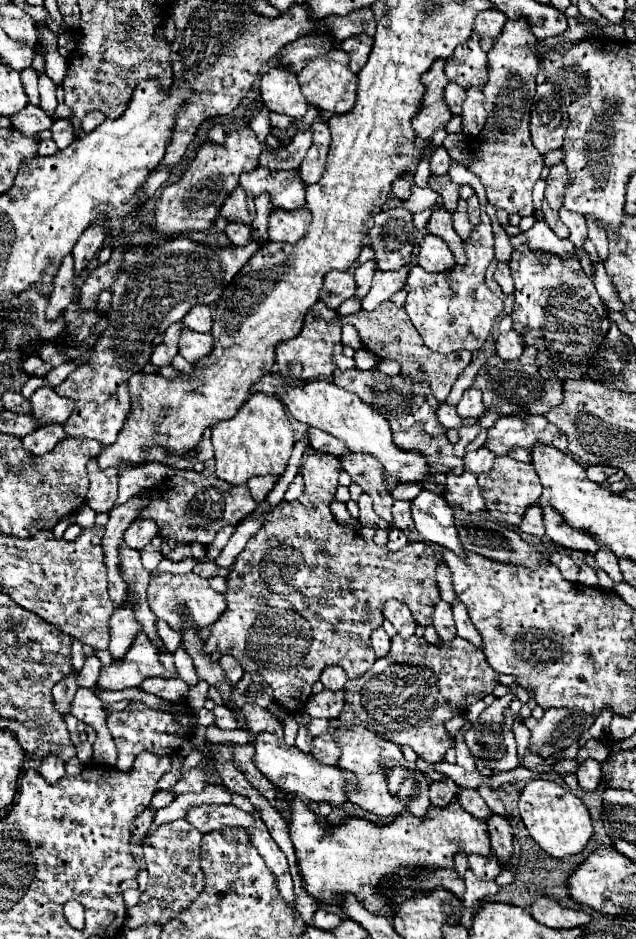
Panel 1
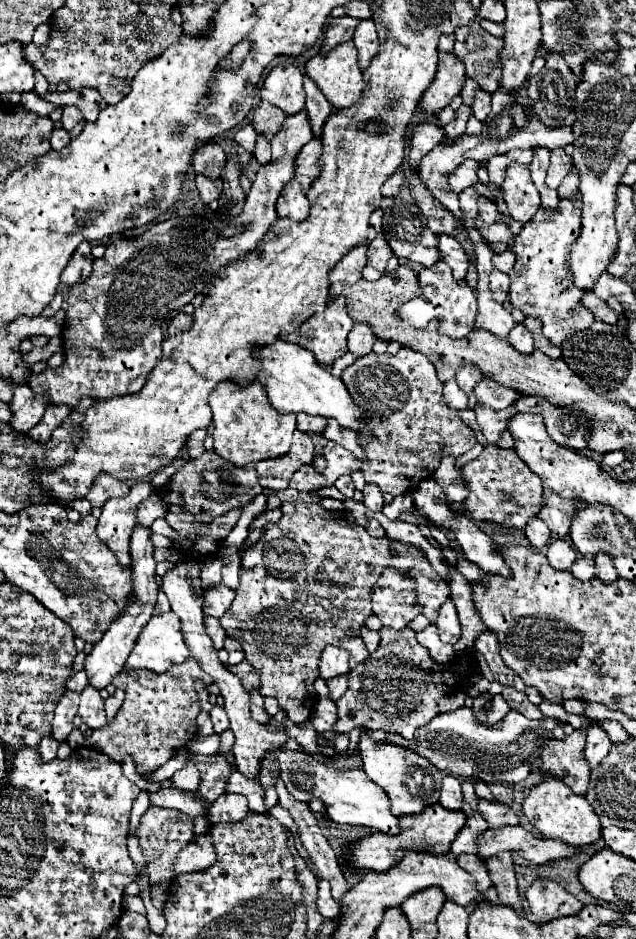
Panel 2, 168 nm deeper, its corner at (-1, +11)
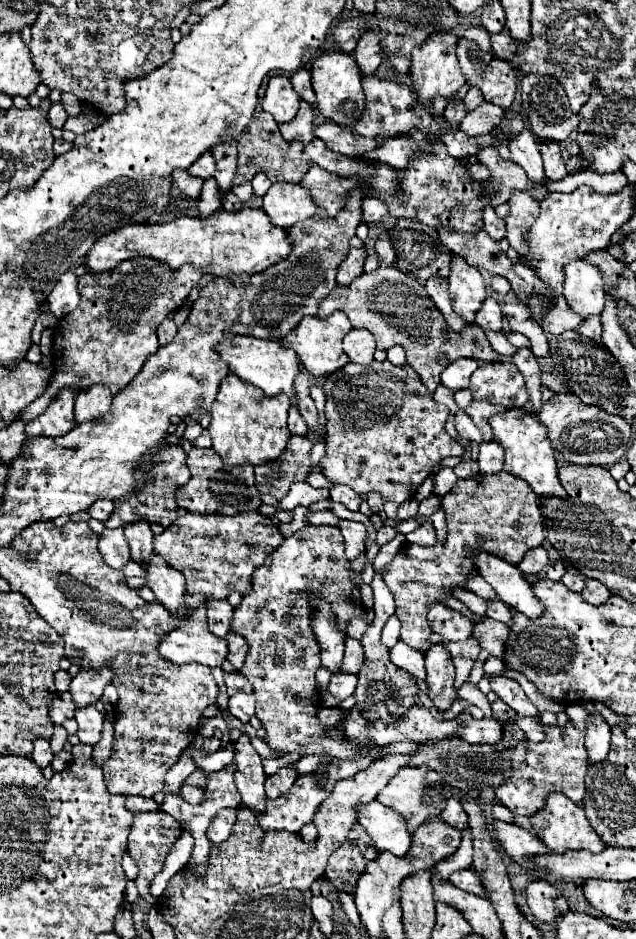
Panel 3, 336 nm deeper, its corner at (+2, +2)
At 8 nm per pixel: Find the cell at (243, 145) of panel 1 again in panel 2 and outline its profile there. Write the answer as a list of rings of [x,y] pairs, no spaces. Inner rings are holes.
[[[221,145],[199,147],[193,153],[193,171],[195,175],[203,173],[203,177],[221,177],[223,165],[227,163],[227,153]]]

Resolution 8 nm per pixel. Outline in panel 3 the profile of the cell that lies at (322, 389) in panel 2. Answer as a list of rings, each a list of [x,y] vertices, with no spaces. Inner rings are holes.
[[[236,334],[232,338],[224,338],[224,342],[218,342],[216,352],[228,364],[228,368],[232,372],[236,372],[244,382],[260,388],[266,396],[278,396],[280,392],[286,392],[296,406],[296,396],[294,396],[292,388],[294,388],[294,378],[302,368],[298,364],[294,350],[284,348],[280,342]]]

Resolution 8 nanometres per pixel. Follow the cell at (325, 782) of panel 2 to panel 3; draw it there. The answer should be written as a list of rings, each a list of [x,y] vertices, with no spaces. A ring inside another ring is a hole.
[[[378,800],[358,806],[358,822],[376,842],[380,852],[404,856],[412,844],[412,836],[404,826],[404,818],[392,808],[382,806]]]

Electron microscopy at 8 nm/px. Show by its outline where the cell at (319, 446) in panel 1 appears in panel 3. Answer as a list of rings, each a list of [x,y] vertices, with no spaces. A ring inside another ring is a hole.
[[[292,406],[290,410],[288,410],[288,428],[290,428],[290,434],[298,434],[298,436],[306,436],[306,432],[308,432],[308,426],[306,426],[306,422],[302,420],[302,416],[300,416],[300,412]]]

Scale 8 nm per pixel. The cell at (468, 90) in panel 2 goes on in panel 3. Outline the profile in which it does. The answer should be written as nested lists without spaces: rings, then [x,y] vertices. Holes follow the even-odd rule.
[[[472,86],[472,88],[468,90],[468,94],[464,96],[464,106],[466,106],[466,110],[470,112],[470,110],[474,110],[476,106],[480,106],[482,100],[484,100],[484,98],[482,98],[482,92],[480,92],[476,86]]]

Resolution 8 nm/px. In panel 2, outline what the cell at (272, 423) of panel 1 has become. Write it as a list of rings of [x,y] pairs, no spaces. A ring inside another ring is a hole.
[[[231,381],[219,383],[209,395],[209,405],[213,411],[213,439],[215,453],[235,465],[249,465],[263,459],[283,457],[291,447],[291,435],[296,430],[296,414],[279,413],[271,409],[265,389],[259,381],[249,387],[239,387]]]

